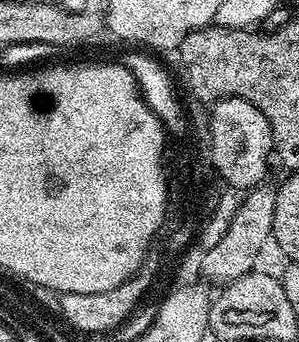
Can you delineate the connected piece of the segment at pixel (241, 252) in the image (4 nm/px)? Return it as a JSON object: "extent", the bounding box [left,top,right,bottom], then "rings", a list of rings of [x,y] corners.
{"extent":[199,184,276,284],"rings":[[[261,184],[243,195],[238,212],[226,228],[226,236],[214,244],[214,248],[203,251],[199,256],[200,270],[212,282],[227,284],[257,269],[256,261],[264,250],[264,245],[272,238],[272,217],[276,203],[275,189],[268,184]]]}

